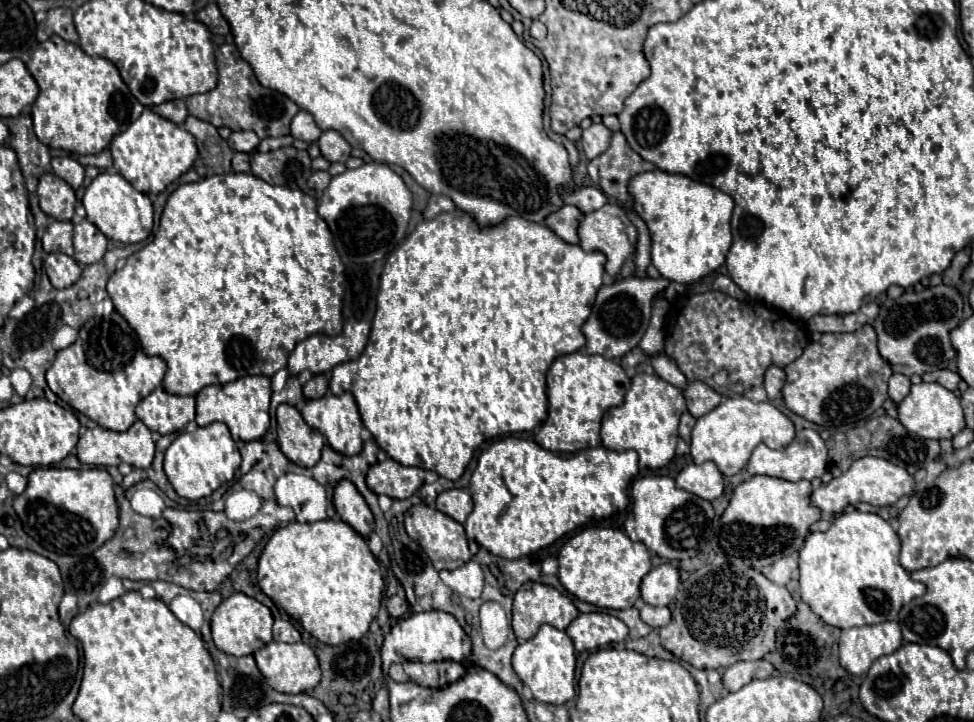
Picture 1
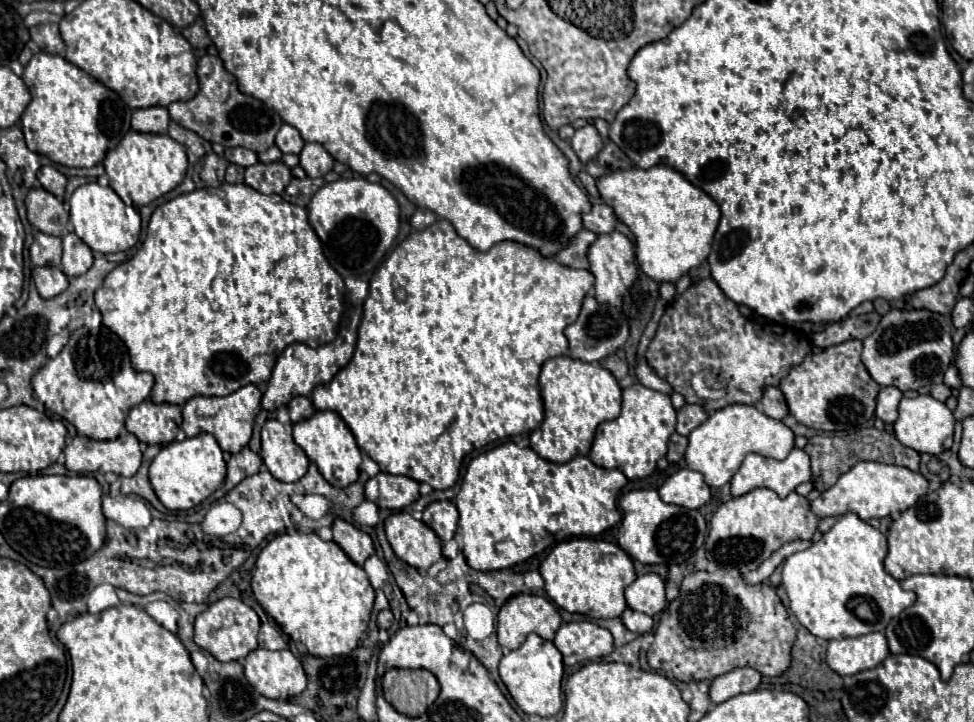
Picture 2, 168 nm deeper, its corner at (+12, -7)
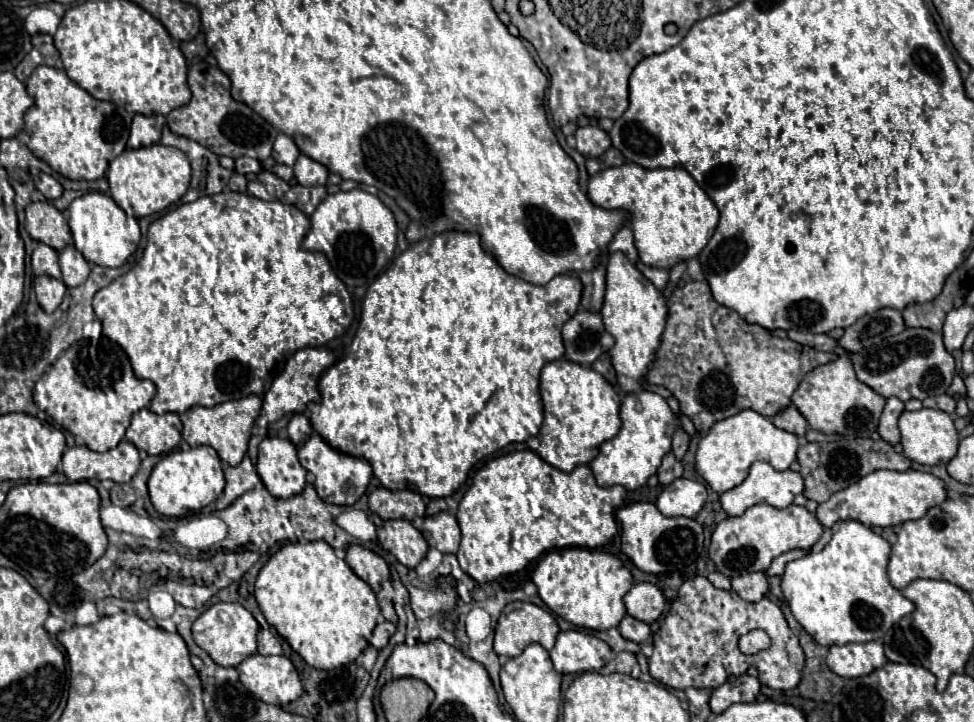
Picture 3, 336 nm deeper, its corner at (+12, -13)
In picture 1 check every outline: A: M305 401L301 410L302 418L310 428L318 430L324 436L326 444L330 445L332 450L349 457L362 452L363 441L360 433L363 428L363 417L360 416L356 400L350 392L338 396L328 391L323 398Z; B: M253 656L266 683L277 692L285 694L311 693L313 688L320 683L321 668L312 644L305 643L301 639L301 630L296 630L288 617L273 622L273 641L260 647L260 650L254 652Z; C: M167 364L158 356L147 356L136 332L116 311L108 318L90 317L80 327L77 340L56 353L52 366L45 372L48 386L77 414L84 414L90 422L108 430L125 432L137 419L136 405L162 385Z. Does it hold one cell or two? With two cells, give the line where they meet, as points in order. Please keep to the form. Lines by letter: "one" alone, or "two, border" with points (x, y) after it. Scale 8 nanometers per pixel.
A: one
B: two, border (301, 640), (294, 642), (273, 641)
C: one

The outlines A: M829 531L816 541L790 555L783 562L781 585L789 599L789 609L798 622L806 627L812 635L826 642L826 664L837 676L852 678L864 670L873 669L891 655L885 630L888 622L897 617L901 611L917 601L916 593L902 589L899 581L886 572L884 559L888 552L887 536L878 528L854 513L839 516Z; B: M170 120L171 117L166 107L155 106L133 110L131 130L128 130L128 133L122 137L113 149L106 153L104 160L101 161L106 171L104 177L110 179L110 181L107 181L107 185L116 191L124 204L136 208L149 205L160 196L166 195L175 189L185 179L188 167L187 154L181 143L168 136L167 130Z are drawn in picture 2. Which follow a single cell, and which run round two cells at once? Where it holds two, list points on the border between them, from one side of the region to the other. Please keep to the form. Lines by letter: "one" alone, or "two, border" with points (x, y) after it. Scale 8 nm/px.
A: two, border (884, 632), (873, 631), (858, 636), (846, 636), (825, 641)
B: two, border (131, 130), (149, 132), (166, 133)

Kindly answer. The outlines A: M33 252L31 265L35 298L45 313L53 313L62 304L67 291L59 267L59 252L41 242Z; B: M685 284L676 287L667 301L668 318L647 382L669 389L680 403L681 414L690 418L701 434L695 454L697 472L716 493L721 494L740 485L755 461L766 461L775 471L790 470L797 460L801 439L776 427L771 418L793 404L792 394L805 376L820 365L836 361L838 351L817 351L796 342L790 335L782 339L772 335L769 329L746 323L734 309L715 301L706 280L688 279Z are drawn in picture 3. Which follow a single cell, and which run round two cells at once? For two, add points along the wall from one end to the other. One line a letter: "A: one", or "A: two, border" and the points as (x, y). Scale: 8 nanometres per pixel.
A: two, border (34, 277), (46, 274), (61, 279)
B: two, border (770, 418), (755, 410), (740, 410), (728, 418), (718, 420), (701, 434)

